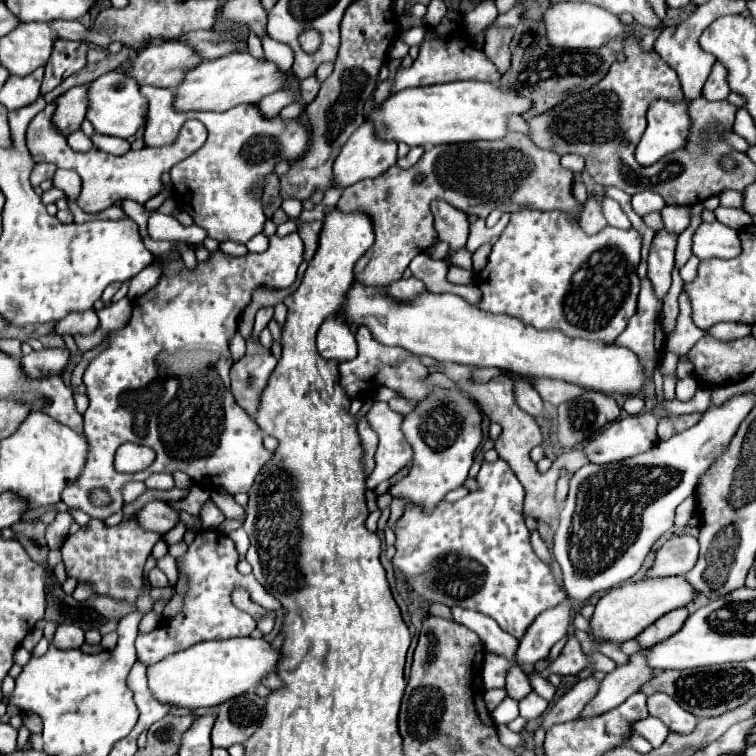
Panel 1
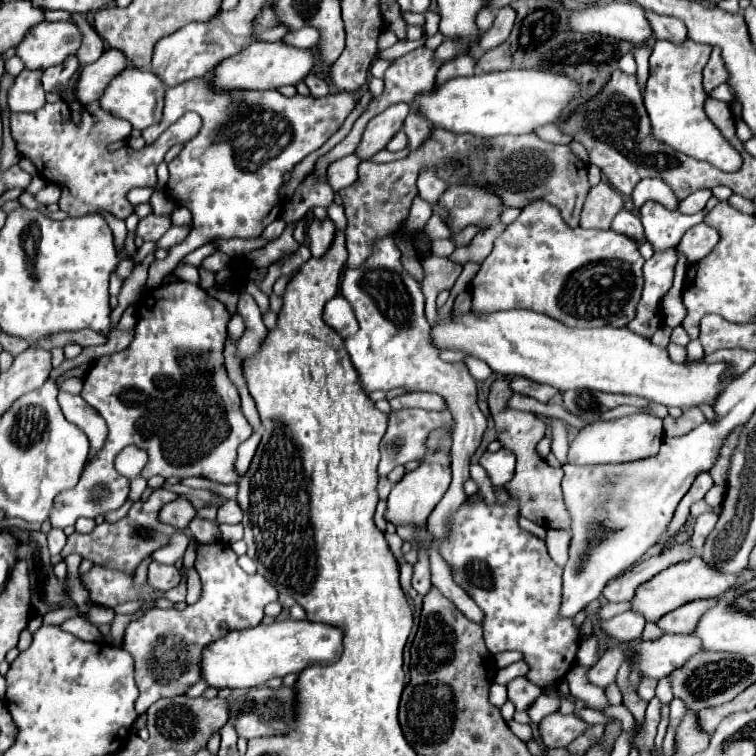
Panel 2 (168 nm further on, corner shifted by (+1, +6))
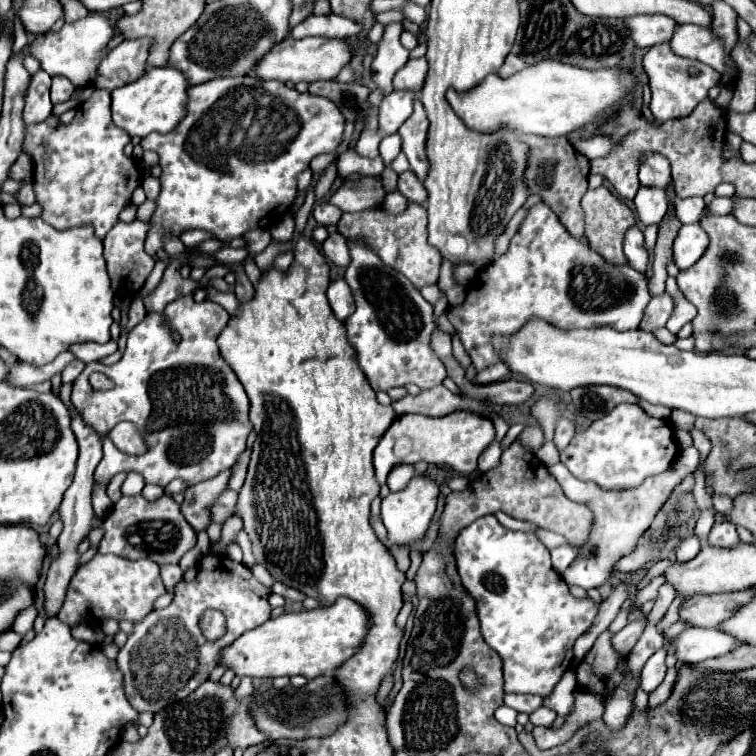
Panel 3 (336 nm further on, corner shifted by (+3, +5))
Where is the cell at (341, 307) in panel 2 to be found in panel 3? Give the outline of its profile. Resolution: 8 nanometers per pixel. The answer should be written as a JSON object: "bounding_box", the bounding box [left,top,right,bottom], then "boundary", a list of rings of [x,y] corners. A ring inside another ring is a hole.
{"bounding_box":[328,278,356,322],"boundary":[[[344,278],[340,280],[334,280],[328,288],[328,300],[330,300],[330,308],[334,312],[334,316],[344,322],[352,310],[356,310],[356,304],[354,304],[354,298],[352,298],[352,292],[348,288],[348,284],[344,282]]]}

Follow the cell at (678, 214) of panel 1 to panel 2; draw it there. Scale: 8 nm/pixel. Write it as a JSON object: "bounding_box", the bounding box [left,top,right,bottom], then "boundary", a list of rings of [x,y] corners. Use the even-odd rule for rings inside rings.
{"bounding_box":[678,189,712,213],"boundary":[[[708,189],[694,191],[692,195],[688,195],[686,199],[682,199],[682,201],[680,201],[678,211],[680,211],[680,213],[698,213],[698,211],[702,211],[702,209],[704,209],[706,201],[710,199],[710,195],[712,195],[712,193],[710,193]]]}

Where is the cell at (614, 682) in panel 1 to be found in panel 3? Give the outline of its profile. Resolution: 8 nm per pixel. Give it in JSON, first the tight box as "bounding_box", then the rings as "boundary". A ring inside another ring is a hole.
{"bounding_box":[674,628,738,664],"boundary":[[[686,628],[682,630],[674,642],[674,656],[682,664],[698,664],[708,658],[724,656],[726,652],[734,650],[738,646],[736,638],[724,634],[716,628]]]}

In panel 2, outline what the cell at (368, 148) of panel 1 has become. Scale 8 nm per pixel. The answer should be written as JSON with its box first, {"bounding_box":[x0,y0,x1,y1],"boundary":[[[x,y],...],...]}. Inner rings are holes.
{"bounding_box":[356,103,410,159],"boundary":[[[396,103],[390,105],[386,111],[378,113],[374,119],[370,119],[366,133],[362,137],[362,145],[358,145],[356,155],[360,159],[370,159],[374,153],[382,151],[386,143],[402,129],[402,123],[410,111],[408,103]]]}

